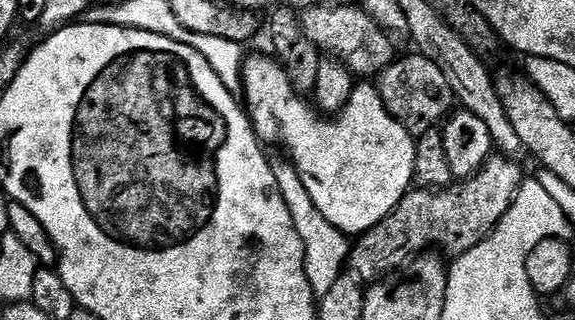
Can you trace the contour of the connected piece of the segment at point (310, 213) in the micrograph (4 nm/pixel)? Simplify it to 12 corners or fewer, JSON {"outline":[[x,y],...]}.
{"outline":[[273,162],[318,299],[346,273],[344,234],[311,200],[292,162]]}

